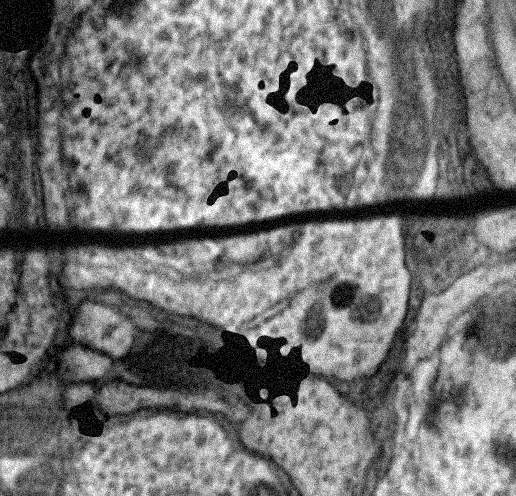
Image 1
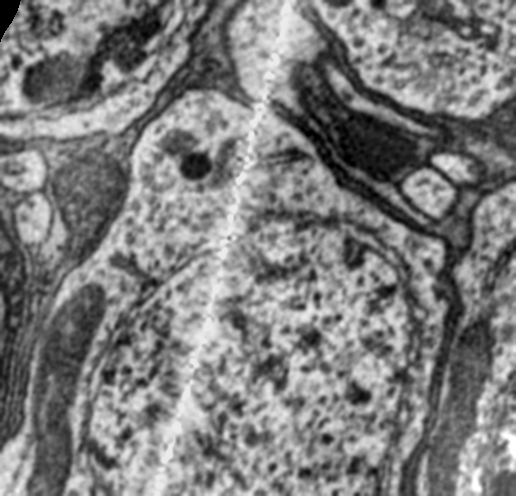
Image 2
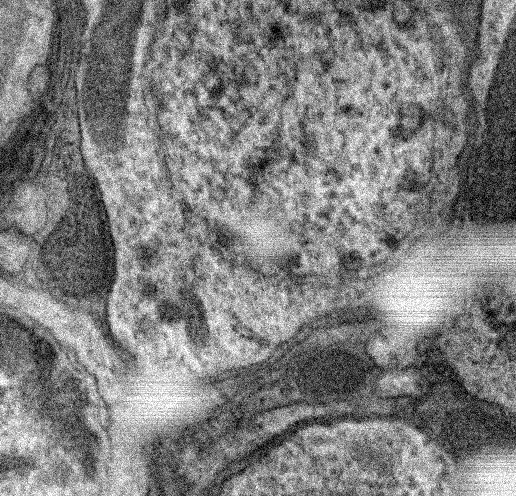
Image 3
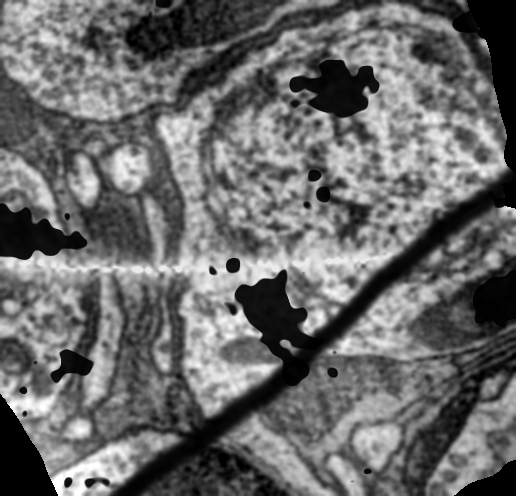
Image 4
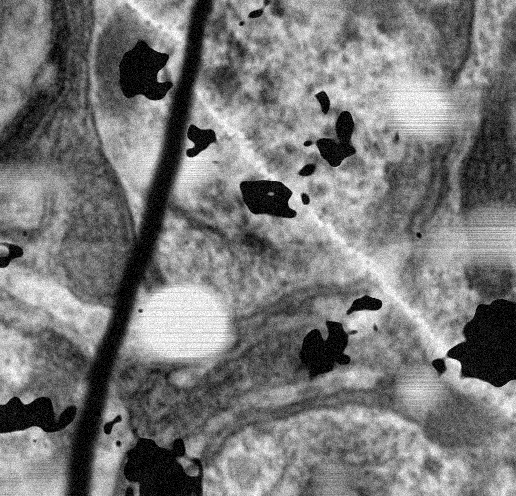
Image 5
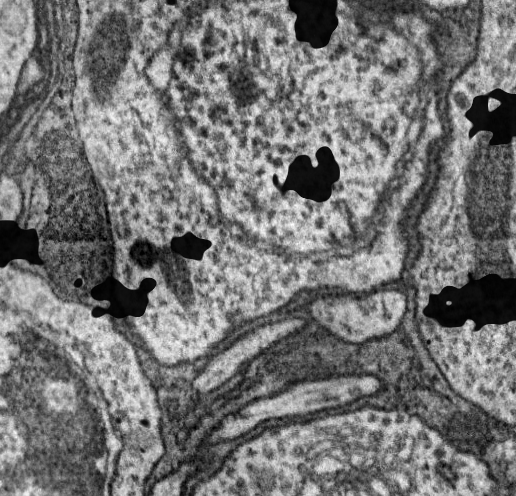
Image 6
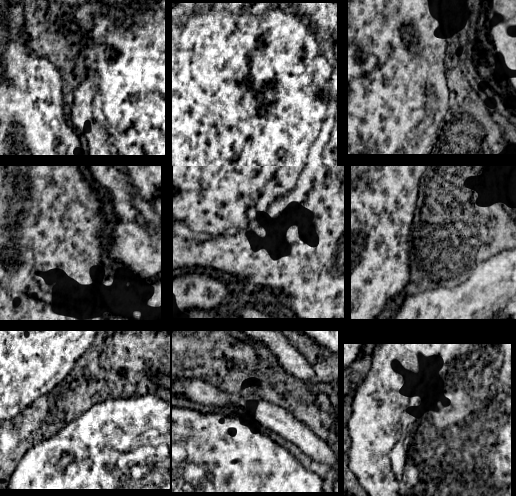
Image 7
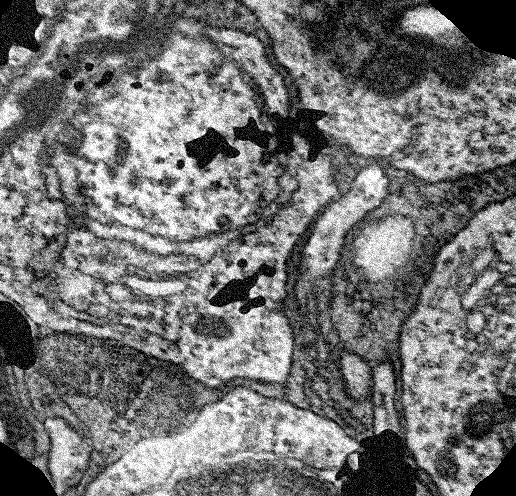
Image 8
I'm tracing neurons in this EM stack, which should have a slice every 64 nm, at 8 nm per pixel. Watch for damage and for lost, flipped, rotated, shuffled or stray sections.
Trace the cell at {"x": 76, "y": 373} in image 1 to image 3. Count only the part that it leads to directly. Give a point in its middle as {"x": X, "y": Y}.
{"x": 408, "y": 383}

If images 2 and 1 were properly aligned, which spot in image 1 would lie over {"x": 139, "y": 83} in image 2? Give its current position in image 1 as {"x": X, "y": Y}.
{"x": 424, "y": 355}

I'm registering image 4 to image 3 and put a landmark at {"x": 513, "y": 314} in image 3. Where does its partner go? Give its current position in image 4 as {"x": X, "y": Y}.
{"x": 101, "y": 36}

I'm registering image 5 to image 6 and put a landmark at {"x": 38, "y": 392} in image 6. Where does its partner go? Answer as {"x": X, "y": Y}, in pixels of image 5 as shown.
{"x": 62, "y": 393}

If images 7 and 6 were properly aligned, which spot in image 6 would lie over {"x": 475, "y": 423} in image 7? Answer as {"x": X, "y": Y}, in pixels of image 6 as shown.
{"x": 35, "y": 410}

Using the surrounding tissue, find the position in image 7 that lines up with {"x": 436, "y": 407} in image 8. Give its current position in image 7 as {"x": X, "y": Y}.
{"x": 277, "y": 481}

